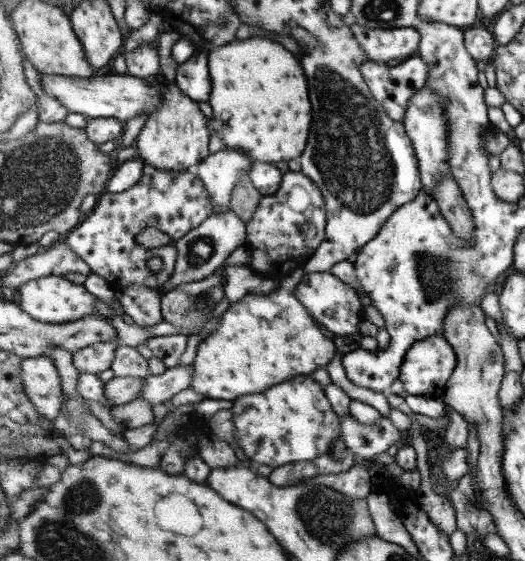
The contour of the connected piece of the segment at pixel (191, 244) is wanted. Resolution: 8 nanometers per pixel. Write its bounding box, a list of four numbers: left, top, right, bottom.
[153,210,247,296]

